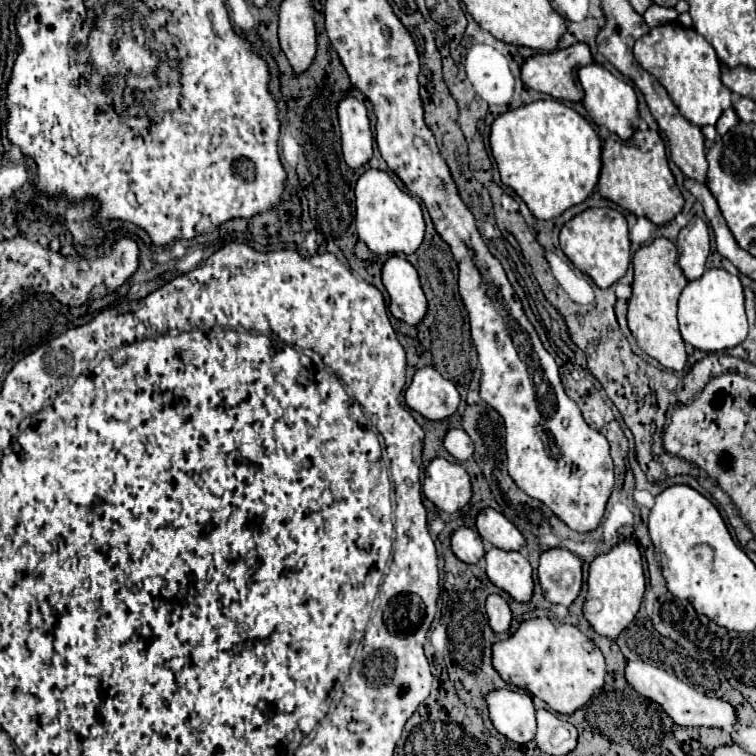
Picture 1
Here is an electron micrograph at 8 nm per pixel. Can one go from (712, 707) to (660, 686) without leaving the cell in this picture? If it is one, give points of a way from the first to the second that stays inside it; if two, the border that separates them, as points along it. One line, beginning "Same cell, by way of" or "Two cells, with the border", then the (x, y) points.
Same cell, by way of (686, 704)

